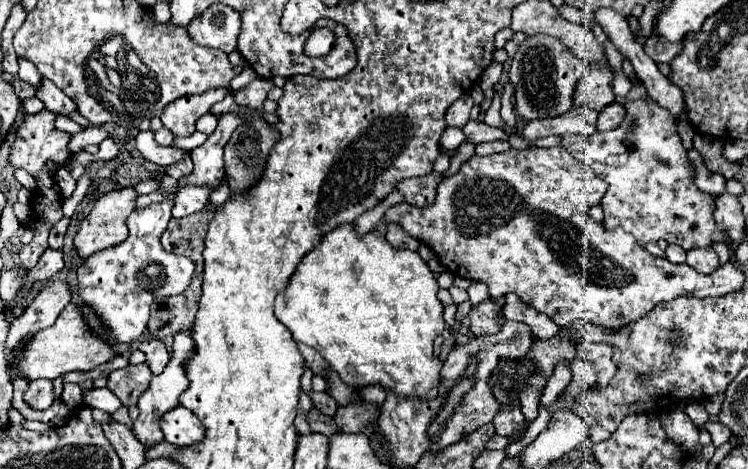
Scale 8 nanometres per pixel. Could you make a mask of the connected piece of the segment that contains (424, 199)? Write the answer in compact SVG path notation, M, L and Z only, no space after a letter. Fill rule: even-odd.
M432 172L422 178L408 178L398 184L398 190L406 196L406 202L418 208L430 206L436 198L436 186L442 182L442 174Z

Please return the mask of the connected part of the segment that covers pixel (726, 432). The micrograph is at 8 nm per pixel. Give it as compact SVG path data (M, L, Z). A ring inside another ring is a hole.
M708 420L705 423L705 428L710 433L712 444L716 448L729 441L732 436L732 431L729 427L720 422L711 422Z

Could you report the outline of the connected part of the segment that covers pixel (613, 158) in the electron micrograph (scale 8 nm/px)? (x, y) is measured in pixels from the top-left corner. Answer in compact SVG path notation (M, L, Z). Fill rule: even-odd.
M642 98L634 102L626 102L626 118L624 122L610 130L600 132L596 130L592 136L580 136L580 134L566 134L562 136L562 146L580 162L590 166L602 180L608 182L608 192L602 198L604 208L604 228L612 230L616 226L622 226L626 232L634 234L640 244L666 240L668 244L678 244L684 250L700 248L700 246L712 246L714 242L730 244L730 236L716 226L716 220L712 216L714 212L714 198L710 194L704 194L696 188L692 182L692 166L686 156L686 150L682 146L682 140L676 132L676 118L660 108L652 98Z

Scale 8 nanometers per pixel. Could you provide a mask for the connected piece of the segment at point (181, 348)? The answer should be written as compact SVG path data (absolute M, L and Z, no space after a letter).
M190 330L186 332L180 332L174 336L174 352L172 352L172 358L168 362L168 366L164 368L162 374L158 376L152 376L152 382L150 382L150 388L140 396L138 400L138 408L140 408L140 416L134 420L132 424L132 432L134 436L146 446L146 448L152 448L156 444L160 444L164 440L162 436L162 430L160 430L160 416L172 408L178 406L178 398L180 394L184 392L184 388L188 388L188 378L186 378L186 370L184 370L184 362L194 354L194 344L192 344L192 336L190 336Z

